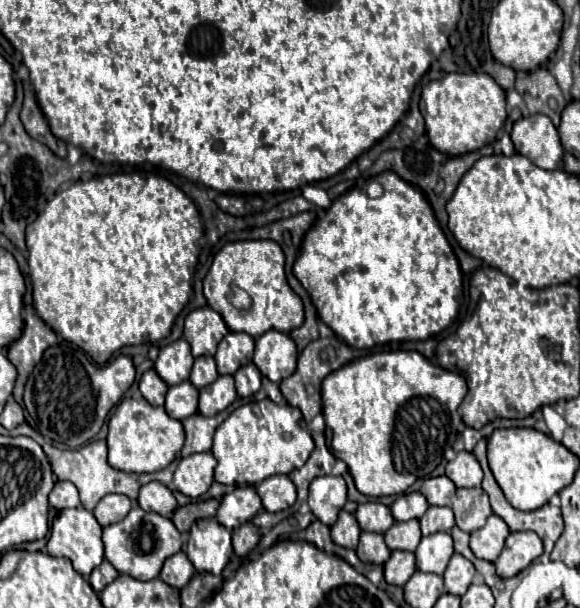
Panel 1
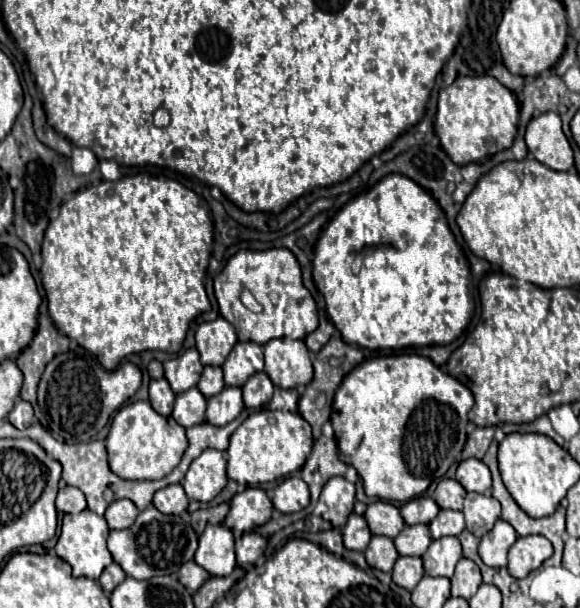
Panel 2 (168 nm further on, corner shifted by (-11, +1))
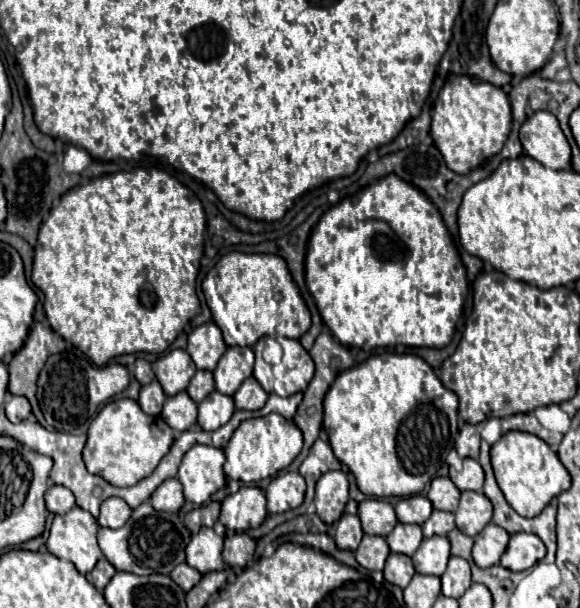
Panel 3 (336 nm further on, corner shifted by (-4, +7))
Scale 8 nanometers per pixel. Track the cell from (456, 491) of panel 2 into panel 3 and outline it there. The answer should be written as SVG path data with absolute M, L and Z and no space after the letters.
M436 477L430 483L428 499L432 501L434 509L454 513L458 507L458 501L460 501L460 489L456 489L456 485L450 481L450 477Z

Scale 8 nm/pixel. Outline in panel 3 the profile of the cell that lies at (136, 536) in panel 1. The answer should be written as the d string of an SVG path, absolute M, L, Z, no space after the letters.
M146 501L144 505L132 511L132 517L120 529L100 527L98 545L104 557L118 569L136 575L162 573L170 575L170 571L186 559L186 545L190 541L190 531L182 523L176 513L154 511L154 507Z

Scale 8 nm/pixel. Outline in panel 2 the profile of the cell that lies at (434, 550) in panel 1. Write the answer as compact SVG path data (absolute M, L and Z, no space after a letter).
M443 537L429 545L425 551L423 567L431 577L451 577L457 561L461 559L461 543L457 537Z

